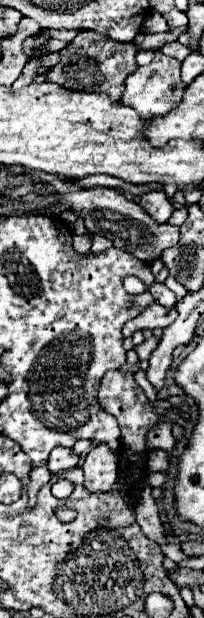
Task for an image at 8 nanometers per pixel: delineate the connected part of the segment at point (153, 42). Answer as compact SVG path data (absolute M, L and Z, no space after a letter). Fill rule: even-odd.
M182 26L178 30L170 30L170 32L164 32L164 34L146 34L146 32L140 32L134 42L136 42L136 48L138 50L160 50L160 46L172 42L172 40L178 40L178 36L188 30L188 26Z

